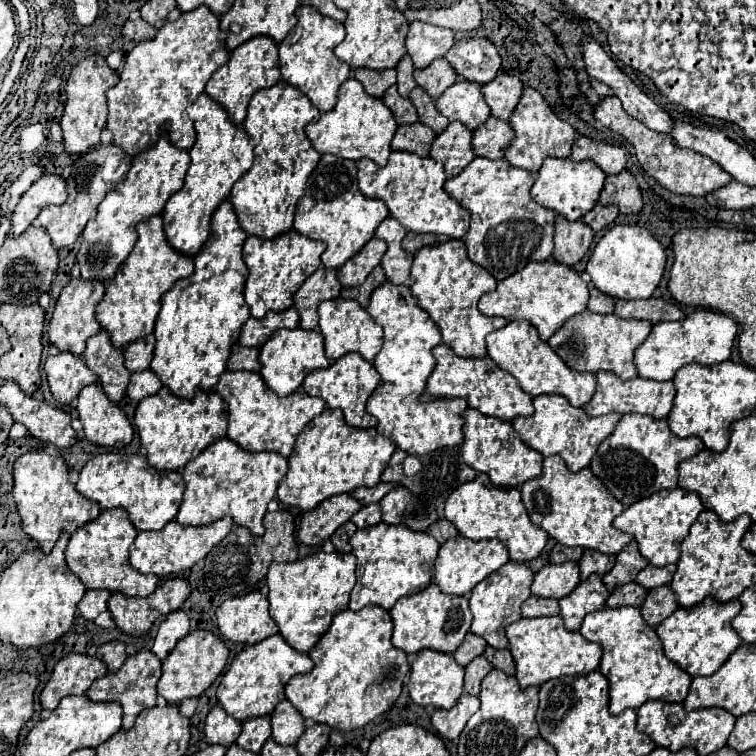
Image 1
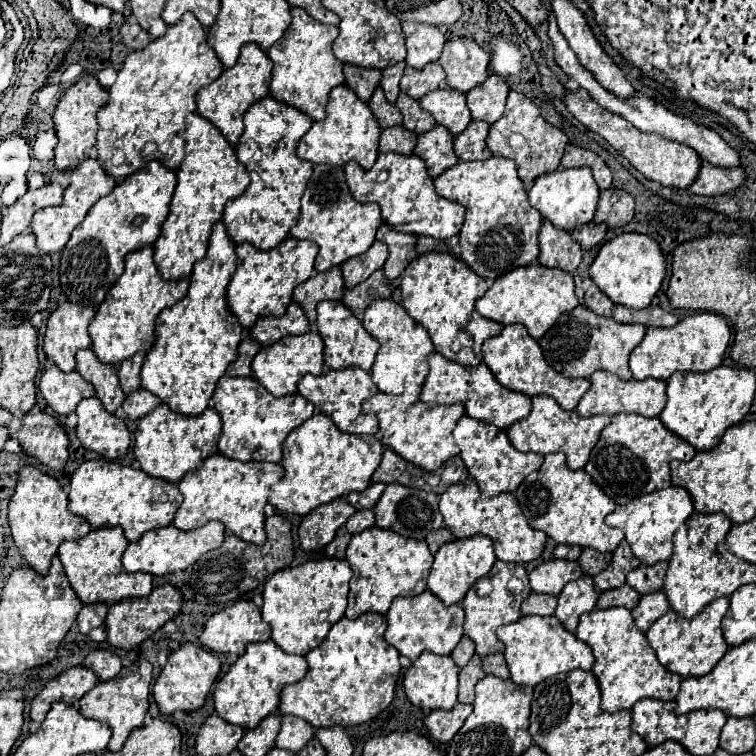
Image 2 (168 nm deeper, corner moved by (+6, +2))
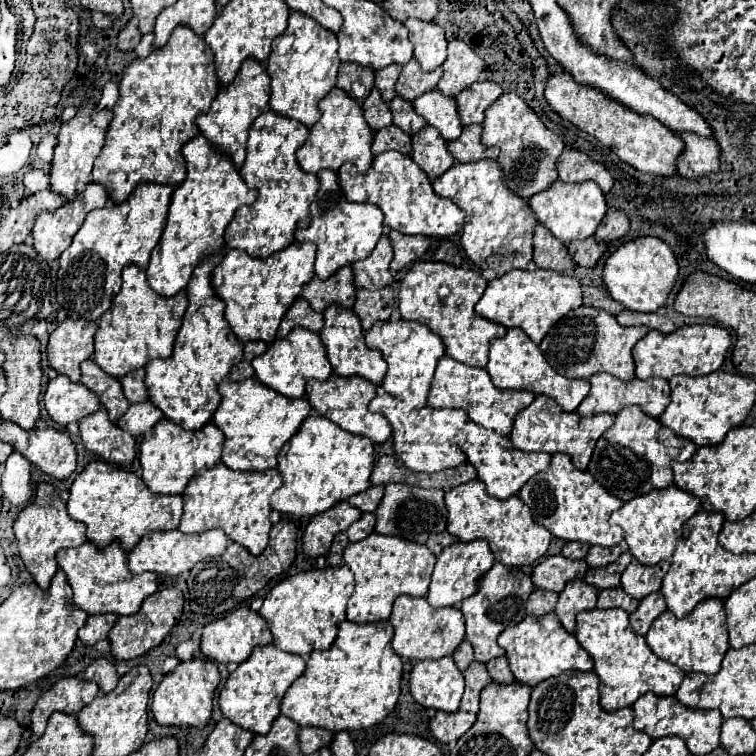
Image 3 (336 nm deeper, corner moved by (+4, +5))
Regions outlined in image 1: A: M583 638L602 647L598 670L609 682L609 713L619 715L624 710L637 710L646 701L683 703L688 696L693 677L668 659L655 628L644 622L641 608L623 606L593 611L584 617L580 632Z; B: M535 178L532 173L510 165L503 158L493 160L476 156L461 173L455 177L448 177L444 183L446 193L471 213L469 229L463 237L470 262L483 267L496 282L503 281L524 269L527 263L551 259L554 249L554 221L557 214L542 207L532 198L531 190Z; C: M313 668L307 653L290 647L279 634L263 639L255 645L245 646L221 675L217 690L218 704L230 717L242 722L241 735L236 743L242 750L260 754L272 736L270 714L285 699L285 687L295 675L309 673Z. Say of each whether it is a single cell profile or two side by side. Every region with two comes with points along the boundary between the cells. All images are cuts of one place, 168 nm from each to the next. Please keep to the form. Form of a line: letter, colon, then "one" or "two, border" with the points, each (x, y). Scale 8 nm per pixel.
A: one
B: one
C: two, border (269, 715), (264, 714), (248, 718), (242, 722)

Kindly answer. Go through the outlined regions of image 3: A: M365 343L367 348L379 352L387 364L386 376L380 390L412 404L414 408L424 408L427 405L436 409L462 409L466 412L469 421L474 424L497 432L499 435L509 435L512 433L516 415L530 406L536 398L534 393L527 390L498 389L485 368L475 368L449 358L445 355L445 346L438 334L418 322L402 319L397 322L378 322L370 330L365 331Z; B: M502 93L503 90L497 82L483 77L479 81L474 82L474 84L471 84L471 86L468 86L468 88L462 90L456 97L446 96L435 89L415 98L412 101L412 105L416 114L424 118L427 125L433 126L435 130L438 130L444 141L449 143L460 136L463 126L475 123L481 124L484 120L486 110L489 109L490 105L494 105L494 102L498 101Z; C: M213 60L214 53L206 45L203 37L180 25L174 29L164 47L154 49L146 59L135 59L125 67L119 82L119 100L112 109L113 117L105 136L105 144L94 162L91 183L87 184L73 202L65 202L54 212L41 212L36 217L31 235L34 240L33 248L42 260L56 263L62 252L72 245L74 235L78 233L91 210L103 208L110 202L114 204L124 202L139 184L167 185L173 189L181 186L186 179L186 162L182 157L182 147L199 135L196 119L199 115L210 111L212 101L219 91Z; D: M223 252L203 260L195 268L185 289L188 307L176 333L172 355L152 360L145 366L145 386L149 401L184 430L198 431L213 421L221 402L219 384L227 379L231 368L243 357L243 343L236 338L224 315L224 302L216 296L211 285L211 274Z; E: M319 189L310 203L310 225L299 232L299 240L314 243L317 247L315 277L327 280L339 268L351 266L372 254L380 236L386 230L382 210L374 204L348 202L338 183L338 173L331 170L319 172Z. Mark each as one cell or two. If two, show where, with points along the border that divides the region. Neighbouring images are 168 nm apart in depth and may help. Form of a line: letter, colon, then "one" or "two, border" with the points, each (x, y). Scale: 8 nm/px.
A: two, border (444, 354), (437, 361), (430, 389), (427, 393), (427, 404)
B: two, border (455, 97), (459, 121), (463, 125)
C: two, border (91, 182), (99, 183), (110, 201)
D: one
E: one

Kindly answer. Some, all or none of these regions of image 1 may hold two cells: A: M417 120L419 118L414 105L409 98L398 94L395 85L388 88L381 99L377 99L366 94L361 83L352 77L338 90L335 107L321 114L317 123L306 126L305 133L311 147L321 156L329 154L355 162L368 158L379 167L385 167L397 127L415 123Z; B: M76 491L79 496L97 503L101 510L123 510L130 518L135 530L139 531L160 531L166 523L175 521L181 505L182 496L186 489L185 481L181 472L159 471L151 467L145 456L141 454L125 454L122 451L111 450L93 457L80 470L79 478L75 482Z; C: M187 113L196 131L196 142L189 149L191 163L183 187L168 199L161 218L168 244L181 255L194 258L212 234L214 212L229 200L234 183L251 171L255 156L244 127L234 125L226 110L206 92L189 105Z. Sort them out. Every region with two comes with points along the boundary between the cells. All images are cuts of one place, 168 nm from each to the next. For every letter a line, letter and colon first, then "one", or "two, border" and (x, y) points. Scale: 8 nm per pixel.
A: two, border (380, 100), (390, 111), (398, 125)
B: one
C: one

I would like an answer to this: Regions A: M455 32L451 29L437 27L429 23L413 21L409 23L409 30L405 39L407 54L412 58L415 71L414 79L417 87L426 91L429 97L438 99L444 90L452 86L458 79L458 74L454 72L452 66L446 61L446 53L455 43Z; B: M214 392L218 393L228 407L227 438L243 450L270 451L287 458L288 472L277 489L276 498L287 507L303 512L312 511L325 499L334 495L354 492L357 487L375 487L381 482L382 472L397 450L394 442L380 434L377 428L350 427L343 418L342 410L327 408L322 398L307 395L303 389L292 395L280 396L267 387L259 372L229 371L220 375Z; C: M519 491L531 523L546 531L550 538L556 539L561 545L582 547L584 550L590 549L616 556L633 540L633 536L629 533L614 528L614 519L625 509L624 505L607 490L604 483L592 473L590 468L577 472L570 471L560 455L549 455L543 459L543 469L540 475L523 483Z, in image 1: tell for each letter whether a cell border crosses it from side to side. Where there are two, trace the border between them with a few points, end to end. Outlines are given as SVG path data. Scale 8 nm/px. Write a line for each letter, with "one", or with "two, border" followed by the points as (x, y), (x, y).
A: two, border (444, 57), (438, 57), (423, 68), (415, 69)
B: two, border (326, 408), (297, 435), (287, 457)
C: one

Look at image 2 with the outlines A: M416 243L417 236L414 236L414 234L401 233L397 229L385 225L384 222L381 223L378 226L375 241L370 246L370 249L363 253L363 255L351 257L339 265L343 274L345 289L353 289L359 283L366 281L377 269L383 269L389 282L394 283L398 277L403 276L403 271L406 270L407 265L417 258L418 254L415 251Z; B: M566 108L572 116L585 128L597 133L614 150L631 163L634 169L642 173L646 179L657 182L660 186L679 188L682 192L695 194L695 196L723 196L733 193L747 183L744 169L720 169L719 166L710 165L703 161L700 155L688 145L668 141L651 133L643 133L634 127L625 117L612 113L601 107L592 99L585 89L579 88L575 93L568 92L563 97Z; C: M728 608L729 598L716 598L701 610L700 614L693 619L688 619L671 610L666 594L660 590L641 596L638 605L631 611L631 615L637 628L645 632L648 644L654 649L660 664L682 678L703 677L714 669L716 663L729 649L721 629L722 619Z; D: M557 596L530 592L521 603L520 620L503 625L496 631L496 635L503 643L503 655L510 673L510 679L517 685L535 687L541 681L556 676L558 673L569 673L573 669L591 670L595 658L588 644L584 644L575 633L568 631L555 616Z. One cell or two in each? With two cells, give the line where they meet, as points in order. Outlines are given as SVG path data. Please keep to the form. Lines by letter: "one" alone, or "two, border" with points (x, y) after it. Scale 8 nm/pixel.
A: two, border (375, 240), (379, 239), (387, 248), (387, 256), (382, 265), (383, 268)
B: two, border (703, 161), (700, 164), (696, 178), (686, 188), (686, 191)
C: two, border (670, 610), (662, 614), (646, 632)
D: two, border (554, 615), (523, 614), (521, 616)

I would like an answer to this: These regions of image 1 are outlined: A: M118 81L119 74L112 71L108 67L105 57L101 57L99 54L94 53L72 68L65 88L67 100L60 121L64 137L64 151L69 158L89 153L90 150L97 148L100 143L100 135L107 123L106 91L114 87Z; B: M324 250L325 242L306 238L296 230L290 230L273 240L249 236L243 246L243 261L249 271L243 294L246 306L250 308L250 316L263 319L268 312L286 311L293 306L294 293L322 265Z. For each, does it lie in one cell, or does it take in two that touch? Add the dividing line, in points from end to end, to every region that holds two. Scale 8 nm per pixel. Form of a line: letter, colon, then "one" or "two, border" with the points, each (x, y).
A: one
B: one

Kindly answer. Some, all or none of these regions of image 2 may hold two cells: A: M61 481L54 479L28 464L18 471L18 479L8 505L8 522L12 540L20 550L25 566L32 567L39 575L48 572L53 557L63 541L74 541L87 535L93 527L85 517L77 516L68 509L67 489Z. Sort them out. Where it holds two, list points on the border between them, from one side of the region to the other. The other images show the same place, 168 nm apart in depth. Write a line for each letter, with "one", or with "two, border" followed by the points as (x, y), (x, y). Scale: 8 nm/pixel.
A: one

